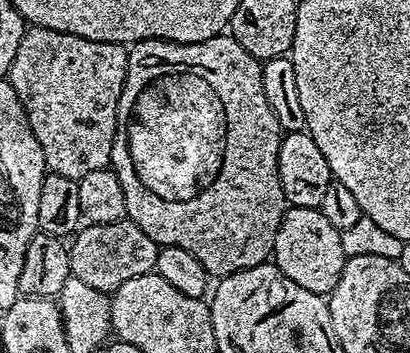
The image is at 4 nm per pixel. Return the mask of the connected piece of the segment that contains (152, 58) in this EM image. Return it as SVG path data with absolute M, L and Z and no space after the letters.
M229 35L187 45L175 41L136 41L129 46L126 58L126 82L120 95L118 117L126 117L126 105L150 81L150 73L166 73L166 69L194 69L194 73L202 73L222 93L226 113L230 113L230 153L226 153L226 169L222 169L218 185L202 201L190 201L190 205L162 205L158 197L142 193L142 185L134 181L134 173L126 165L126 145L112 149L110 165L124 191L126 217L135 221L140 231L159 247L171 245L191 252L211 278L221 279L263 264L273 254L276 231L288 206L278 174L284 131L272 107L268 107L260 62Z

